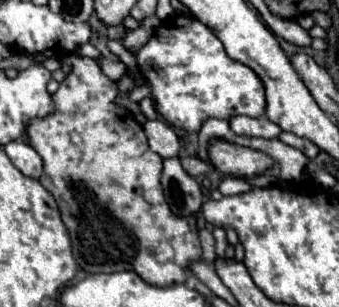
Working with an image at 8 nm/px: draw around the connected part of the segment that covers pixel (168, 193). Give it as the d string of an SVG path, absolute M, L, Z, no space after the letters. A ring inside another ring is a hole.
M167 158L163 162L161 184L165 200L175 216L187 218L195 216L201 210L203 206L201 184L181 168L179 158Z

